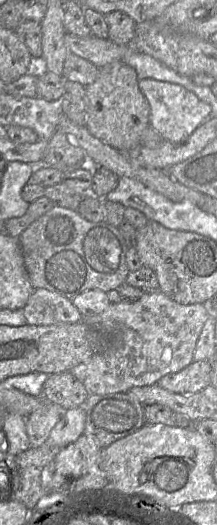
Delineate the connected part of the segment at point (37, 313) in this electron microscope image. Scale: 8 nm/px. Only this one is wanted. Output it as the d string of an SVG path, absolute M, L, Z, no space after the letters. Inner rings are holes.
M44 288L33 291L23 308L27 324L49 326L70 324L82 320L82 315L71 299Z

